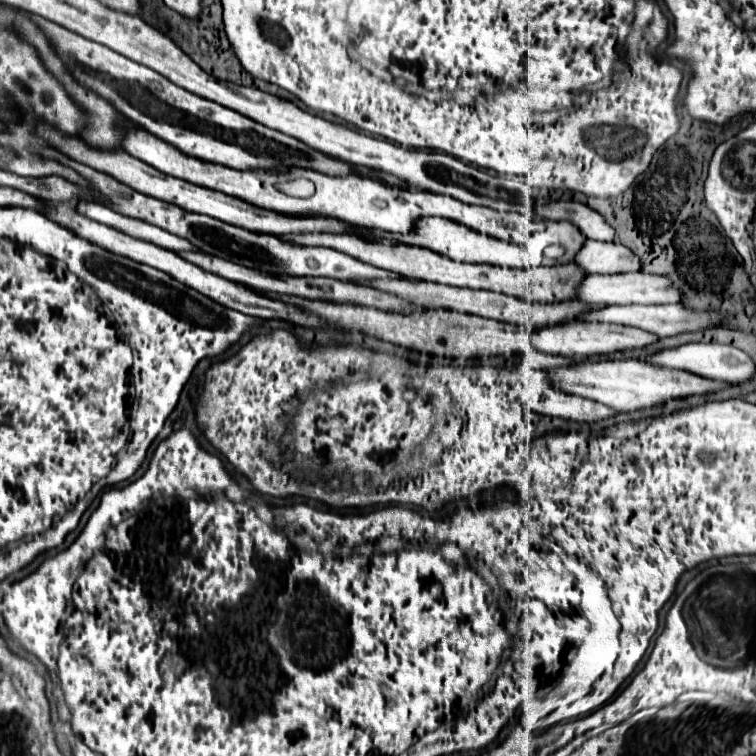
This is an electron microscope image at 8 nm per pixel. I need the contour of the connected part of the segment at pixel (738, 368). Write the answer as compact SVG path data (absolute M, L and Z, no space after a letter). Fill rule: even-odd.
M697 342L697 344L685 344L679 348L671 348L671 350L663 350L657 352L653 356L645 358L647 362L659 364L659 366L669 366L669 368L679 368L679 370L689 370L693 374L711 378L711 380L723 380L729 384L741 384L753 378L755 374L755 364L753 360L739 348L735 346L727 346L727 344L705 344L705 342Z

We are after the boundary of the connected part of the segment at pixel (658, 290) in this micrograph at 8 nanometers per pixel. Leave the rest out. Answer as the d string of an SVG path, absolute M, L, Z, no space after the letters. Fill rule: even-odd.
M633 272L633 274L589 274L581 288L579 298L585 302L605 302L605 304L671 304L681 302L683 292L679 288L673 288L671 280L667 276L659 274L645 274L645 272Z

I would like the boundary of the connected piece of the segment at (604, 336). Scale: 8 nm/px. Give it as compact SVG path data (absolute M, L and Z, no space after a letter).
M581 320L569 322L569 324L557 324L557 326L547 326L531 334L531 344L549 354L561 354L569 356L575 360L589 358L589 356L603 356L603 354L613 354L613 352L623 352L623 350L637 350L645 348L653 342L657 342L659 336L651 336L651 332L643 332L639 328L627 328L619 324L587 324Z

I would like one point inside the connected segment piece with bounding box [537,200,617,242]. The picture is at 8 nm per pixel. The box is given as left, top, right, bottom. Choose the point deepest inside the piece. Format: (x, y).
(592, 224)

